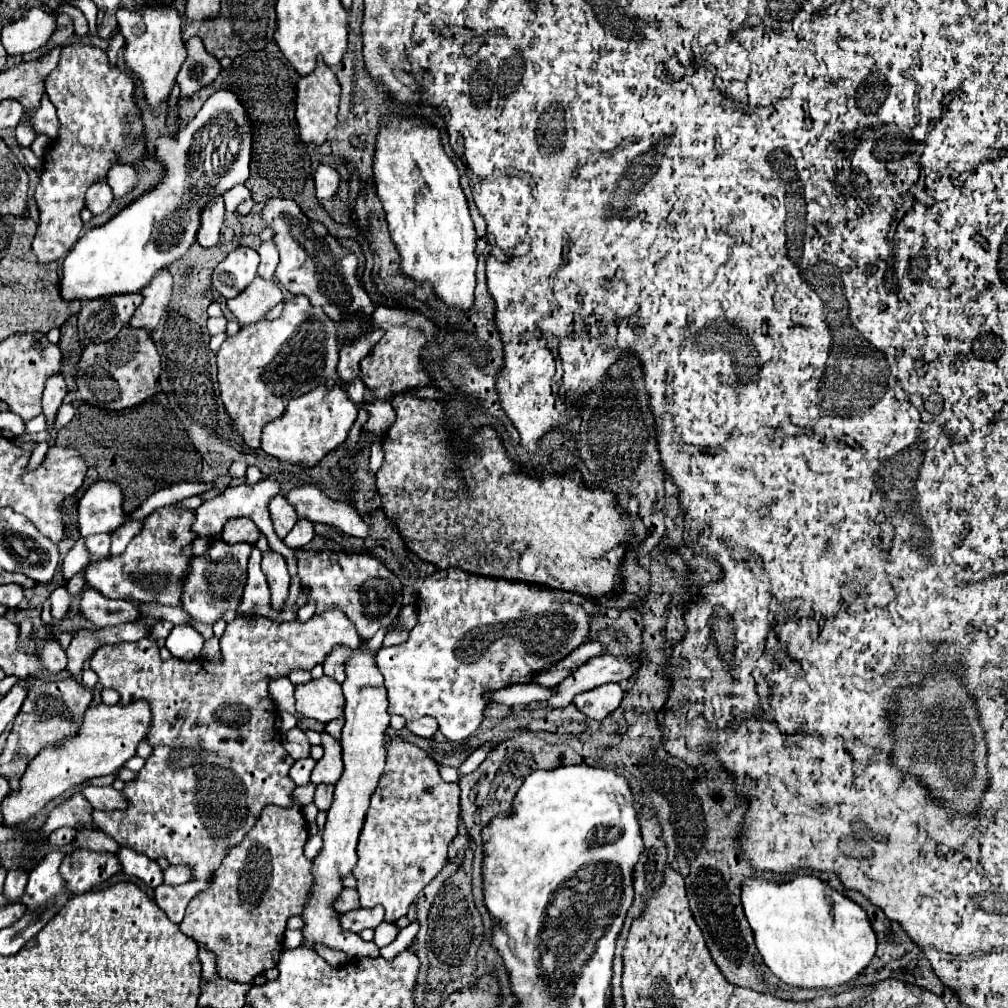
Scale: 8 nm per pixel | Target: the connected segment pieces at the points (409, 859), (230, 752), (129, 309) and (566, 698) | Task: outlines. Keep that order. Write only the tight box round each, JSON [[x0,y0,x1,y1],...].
[[354,736,458,922],[90,610,362,882],[78,292,142,346],[524,654,640,712]]

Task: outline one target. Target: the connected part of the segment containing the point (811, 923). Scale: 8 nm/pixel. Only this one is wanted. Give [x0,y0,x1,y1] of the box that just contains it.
[742,876,878,988]

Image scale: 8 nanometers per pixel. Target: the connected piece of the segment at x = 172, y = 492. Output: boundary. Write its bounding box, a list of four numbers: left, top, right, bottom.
[133,482,214,520]

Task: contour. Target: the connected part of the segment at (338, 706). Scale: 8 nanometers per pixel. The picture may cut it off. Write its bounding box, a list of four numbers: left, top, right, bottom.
[294,676,344,722]

